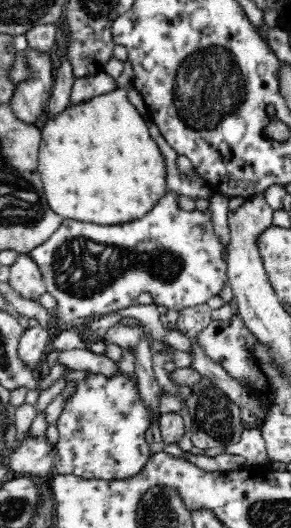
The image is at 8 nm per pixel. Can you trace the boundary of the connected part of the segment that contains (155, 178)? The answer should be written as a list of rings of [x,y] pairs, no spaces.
[[[131,82],[128,87],[116,88],[106,94],[101,94],[92,97],[90,100],[73,104],[59,112],[56,116],[49,119],[42,119],[39,123],[41,129],[41,141],[38,149],[39,173],[41,182],[43,183],[45,198],[50,205],[50,208],[56,214],[62,216],[64,219],[88,221],[89,223],[100,225],[124,224],[131,220],[138,220],[143,217],[155,204],[156,201],[166,192],[168,188],[166,185],[166,169],[162,153],[160,152],[157,142],[151,137],[150,129],[146,124],[144,116],[142,116],[136,106],[128,100],[129,89],[134,86]]]

